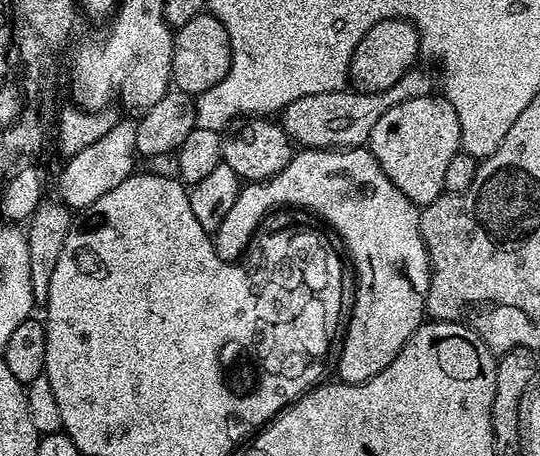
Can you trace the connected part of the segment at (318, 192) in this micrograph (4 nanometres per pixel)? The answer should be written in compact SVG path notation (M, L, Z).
M362 147L362 148L360 148L360 149L306 149L306 148L302 148L302 149L301 149L301 150L300 150L300 151L297 151L297 152L294 152L294 155L293 155L293 158L291 158L291 160L290 160L290 161L289 161L289 162L288 162L288 163L287 163L287 167L283 167L283 171L279 171L279 175L275 175L275 176L274 176L274 177L268 177L268 178L267 178L267 180L265 180L265 181L251 181L251 182L248 182L248 183L245 183L245 184L242 184L242 187L241 187L241 190L240 190L240 191L239 191L239 195L238 195L238 196L237 196L237 198L236 198L236 199L235 199L235 204L234 204L234 205L232 205L232 207L231 207L231 211L227 211L227 215L226 215L226 216L225 216L225 217L224 217L224 218L223 218L223 223L219 223L219 227L218 227L218 228L217 228L217 230L216 230L216 231L215 231L215 232L214 232L214 233L212 233L212 234L211 234L211 236L212 236L212 238L213 238L213 246L214 246L214 247L215 247L215 255L216 255L216 256L217 256L217 257L218 257L218 259L219 259L219 260L220 260L220 261L227 261L227 262L230 262L230 263L233 263L233 262L236 262L236 261L237 261L237 260L238 260L238 258L240 258L240 257L241 257L241 256L242 256L242 254L244 254L244 252L245 252L245 250L246 250L246 249L248 249L248 248L249 248L249 240L251 240L251 239L252 239L252 237L253 237L253 232L255 232L255 230L257 230L257 228L258 228L258 227L259 227L259 223L260 223L260 222L261 222L261 220L262 220L262 219L264 219L264 217L268 217L268 216L269 216L269 214L270 214L270 213L272 213L272 212L274 212L274 211L277 211L277 210L280 210L280 209L281 209L281 208L282 208L282 207L293 207L293 206L289 206L289 205L298 205L298 207L299 207L299 208L301 208L301 209L310 209L310 211L311 211L311 212L313 212L313 213L314 213L314 215L315 215L315 216L317 216L317 217L322 217L322 219L323 219L323 220L325 220L325 221L326 221L326 223L325 223L325 222L324 222L324 224L325 224L325 225L326 225L326 226L328 226L328 228L329 228L329 229L330 229L330 230L332 230L332 232L333 232L333 233L334 233L334 234L336 234L336 236L337 236L337 237L338 237L338 238L339 238L339 241L340 241L340 237L339 237L339 236L341 236L341 241L342 241L342 242L341 242L341 241L340 241L340 244L341 244L341 245L342 245L342 246L343 246L343 249L344 249L344 245L343 245L343 244L345 244L345 249L346 249L346 250L345 250L345 249L344 249L344 252L345 252L345 253L346 253L346 254L347 254L347 257L348 257L348 253L347 253L347 252L349 252L349 257L350 257L350 259L351 259L351 260L353 260L353 269L354 269L354 271L355 271L355 272L357 272L357 290L355 290L355 291L354 291L354 293L353 293L353 290L352 290L352 293L351 293L351 312L350 312L350 313L349 313L349 314L348 314L348 317L347 317L347 328L346 328L346 329L345 329L345 330L344 330L344 333L343 333L343 338L344 338L344 337L345 337L345 342L343 342L343 343L342 343L342 345L341 345L341 342L340 342L340 345L339 345L339 352L340 352L340 357L339 357L339 359L338 359L338 361L337 361L337 365L336 365L336 368L335 368L335 373L336 373L336 374L337 374L337 373L338 373L338 375L339 375L339 376L341 376L341 377L338 377L338 378L340 378L340 380L341 380L341 381L342 381L342 382L344 382L344 384L347 384L347 385L362 385L362 383L363 383L363 382L364 382L364 381L366 381L366 380L367 380L367 379L371 379L371 378L372 378L372 377L374 377L374 376L375 376L375 375L379 375L379 371L383 371L383 370L384 370L384 369L385 369L385 368L387 368L387 366L388 366L388 365L389 365L389 364L390 364L390 363L391 363L391 359L395 359L395 355L399 355L399 351L400 351L400 350L401 350L401 348L402 348L402 347L403 347L403 343L407 343L407 339L411 339L411 335L415 335L415 331L416 331L416 330L417 330L417 328L419 328L419 326L421 326L421 325L422 325L422 324L423 324L423 322L424 322L424 321L425 321L425 320L426 320L426 317L427 317L427 314L426 314L426 312L425 312L425 300L426 300L426 299L427 299L427 291L428 291L428 290L429 290L429 256L428 256L428 255L427 255L427 247L426 247L426 246L425 246L425 244L424 244L424 243L423 243L423 235L422 235L422 234L421 234L421 209L420 209L420 208L419 208L419 207L418 207L418 206L417 206L417 205L416 205L416 203L414 203L414 202L413 202L413 201L412 201L412 200L411 200L411 199L407 199L407 195L403 195L403 191L399 191L399 187L395 187L395 186L394 186L394 185L393 185L393 184L392 184L392 183L391 183L391 179L387 179L387 175L383 175L383 169L382 169L382 168L381 168L381 167L379 167L379 163L378 163L378 162L377 162L377 160L376 160L376 159L375 159L375 155L374 155L374 154L373 154L373 153L370 153L370 152L369 152L369 150L368 150L368 148L365 148L365 147Z

